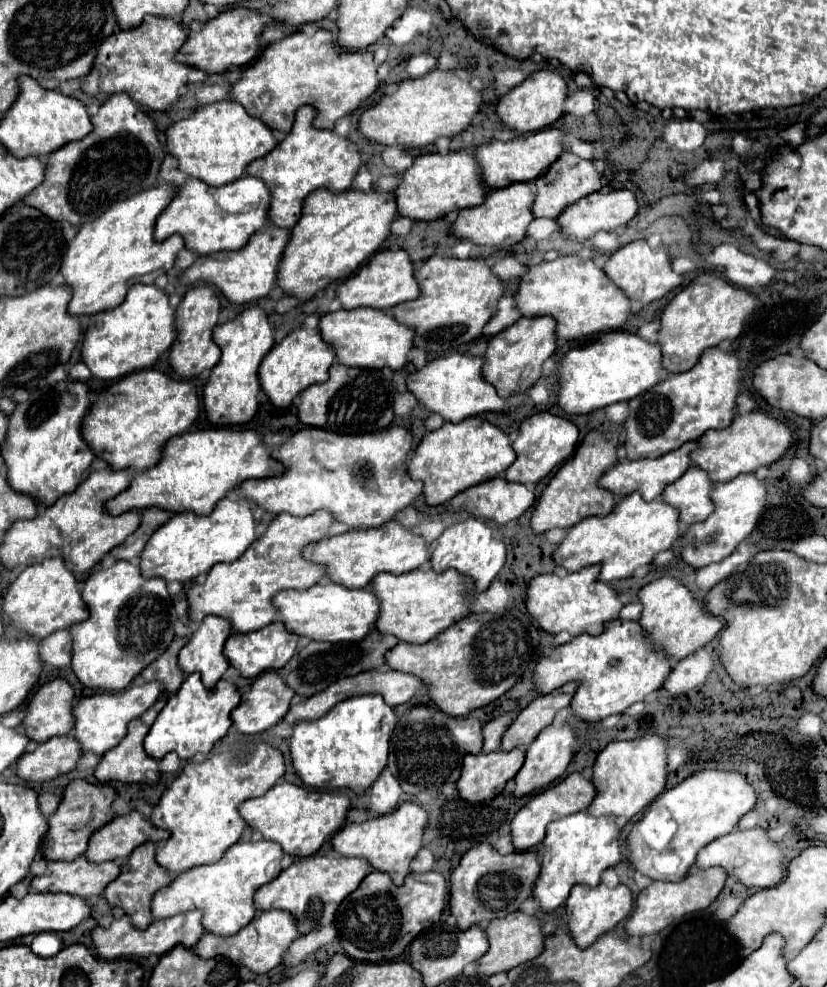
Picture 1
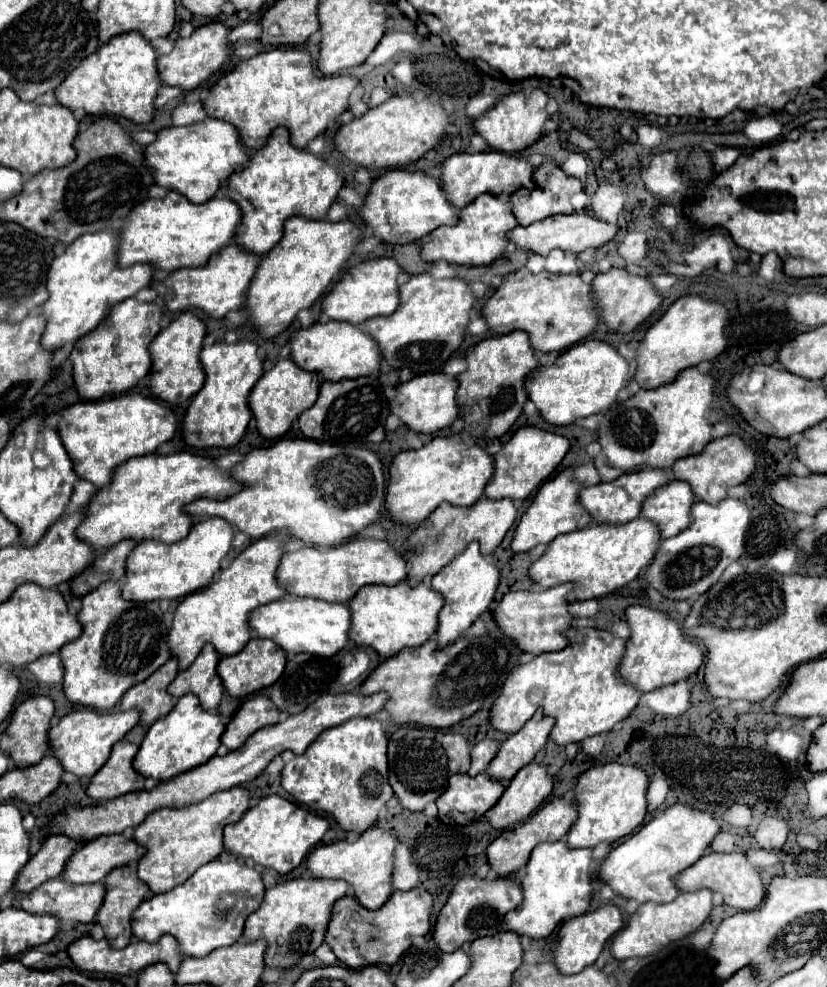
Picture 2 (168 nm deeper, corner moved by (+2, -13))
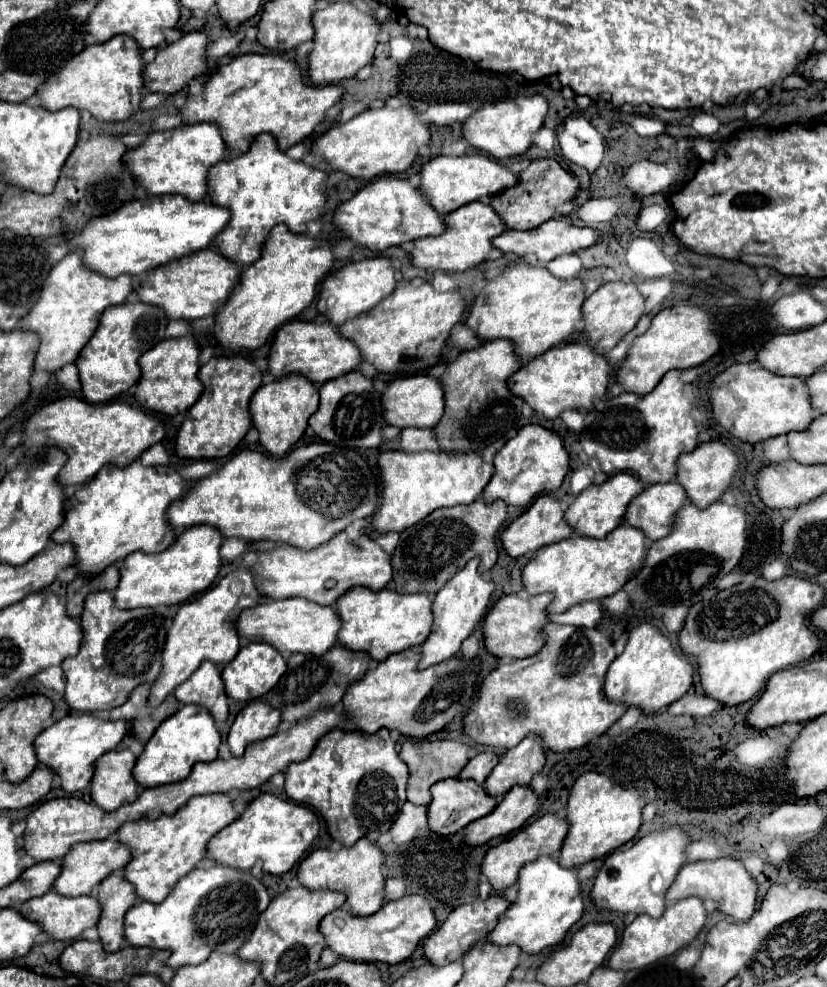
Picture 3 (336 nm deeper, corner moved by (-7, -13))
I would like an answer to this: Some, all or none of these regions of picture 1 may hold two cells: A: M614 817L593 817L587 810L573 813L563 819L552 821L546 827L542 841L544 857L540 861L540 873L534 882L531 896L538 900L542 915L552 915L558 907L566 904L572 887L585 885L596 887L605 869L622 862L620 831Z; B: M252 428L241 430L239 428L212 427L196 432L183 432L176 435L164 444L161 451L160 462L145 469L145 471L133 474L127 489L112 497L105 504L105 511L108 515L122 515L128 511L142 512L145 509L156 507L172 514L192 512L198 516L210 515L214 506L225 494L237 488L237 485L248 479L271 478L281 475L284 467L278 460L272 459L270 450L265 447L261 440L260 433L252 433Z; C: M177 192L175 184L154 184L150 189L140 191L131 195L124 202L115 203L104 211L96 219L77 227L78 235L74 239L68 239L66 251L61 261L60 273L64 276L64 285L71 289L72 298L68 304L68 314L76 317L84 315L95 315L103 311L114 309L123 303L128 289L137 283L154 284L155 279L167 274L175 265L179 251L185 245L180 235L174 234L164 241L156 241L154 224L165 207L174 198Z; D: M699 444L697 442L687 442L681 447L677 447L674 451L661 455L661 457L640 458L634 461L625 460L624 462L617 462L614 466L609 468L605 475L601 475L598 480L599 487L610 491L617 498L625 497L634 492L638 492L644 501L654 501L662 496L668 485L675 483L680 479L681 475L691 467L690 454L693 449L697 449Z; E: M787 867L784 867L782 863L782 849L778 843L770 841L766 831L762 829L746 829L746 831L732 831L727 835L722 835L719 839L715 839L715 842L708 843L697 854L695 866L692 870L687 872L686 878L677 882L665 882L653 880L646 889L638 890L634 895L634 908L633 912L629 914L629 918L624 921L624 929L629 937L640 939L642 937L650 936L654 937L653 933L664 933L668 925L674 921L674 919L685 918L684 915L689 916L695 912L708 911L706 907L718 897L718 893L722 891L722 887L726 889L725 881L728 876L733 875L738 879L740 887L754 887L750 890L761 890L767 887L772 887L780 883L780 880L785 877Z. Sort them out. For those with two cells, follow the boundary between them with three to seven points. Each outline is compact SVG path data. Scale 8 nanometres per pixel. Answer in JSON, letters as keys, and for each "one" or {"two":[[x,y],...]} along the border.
{"A":"one","B":"one","C":"one","D":"one","E":{"two":[[694,867],[704,869],[717,865],[728,875]]}}

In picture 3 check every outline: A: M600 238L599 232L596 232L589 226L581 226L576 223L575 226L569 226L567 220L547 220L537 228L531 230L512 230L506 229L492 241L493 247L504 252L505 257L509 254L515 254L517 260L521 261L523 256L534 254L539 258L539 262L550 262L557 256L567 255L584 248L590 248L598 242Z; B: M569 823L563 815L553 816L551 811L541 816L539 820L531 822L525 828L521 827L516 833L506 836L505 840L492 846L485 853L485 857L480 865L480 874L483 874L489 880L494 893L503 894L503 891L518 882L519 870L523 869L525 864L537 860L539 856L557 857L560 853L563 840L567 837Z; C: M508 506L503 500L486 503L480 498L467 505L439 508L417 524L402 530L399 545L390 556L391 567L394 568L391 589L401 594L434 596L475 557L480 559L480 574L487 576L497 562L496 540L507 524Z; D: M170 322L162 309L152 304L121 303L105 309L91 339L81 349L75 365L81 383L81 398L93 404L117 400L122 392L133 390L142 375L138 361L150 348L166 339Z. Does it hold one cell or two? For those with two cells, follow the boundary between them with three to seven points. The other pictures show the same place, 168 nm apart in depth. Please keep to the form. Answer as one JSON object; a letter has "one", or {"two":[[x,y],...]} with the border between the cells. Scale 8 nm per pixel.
{"A":"one","B":"one","C":"one","D":"one"}

